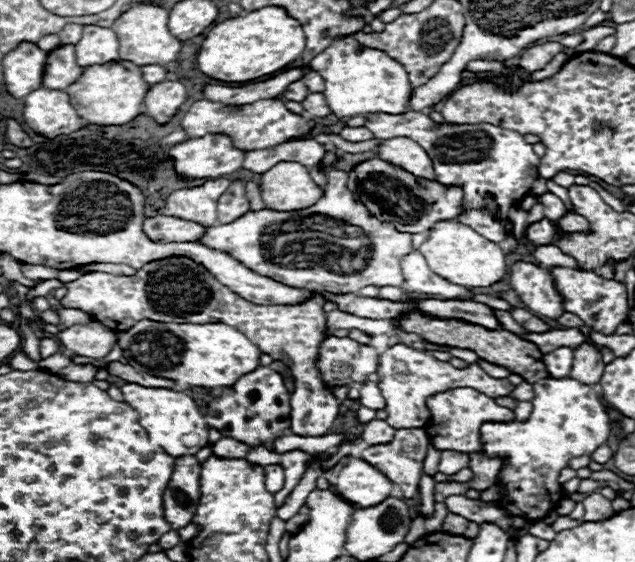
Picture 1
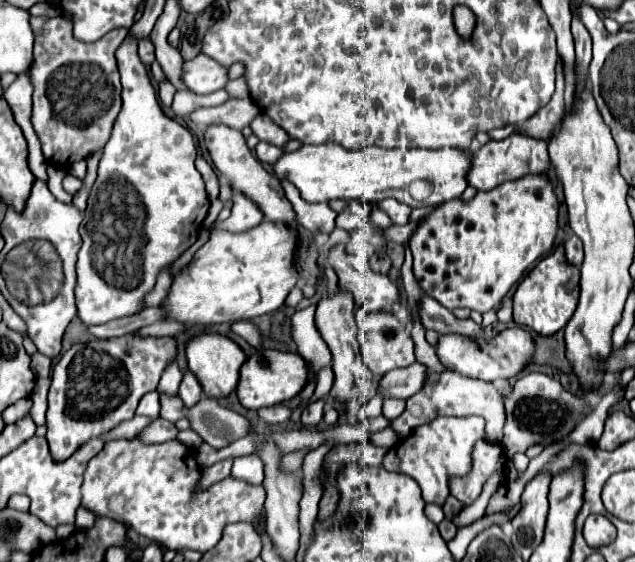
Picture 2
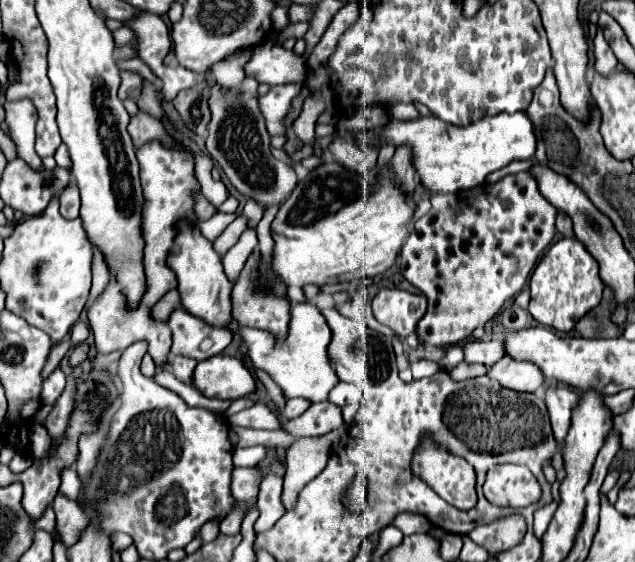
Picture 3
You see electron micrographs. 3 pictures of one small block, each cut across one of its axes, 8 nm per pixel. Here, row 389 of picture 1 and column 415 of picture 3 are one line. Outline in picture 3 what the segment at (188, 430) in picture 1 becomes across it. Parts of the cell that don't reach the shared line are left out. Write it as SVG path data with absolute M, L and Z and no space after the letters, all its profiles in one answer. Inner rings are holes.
M516 112L512 116L510 114L488 116L488 118L476 120L468 126L446 124L440 118L418 118L414 122L390 120L388 126L380 132L380 140L386 140L394 146L410 144L414 150L414 166L420 176L420 182L432 192L458 192L458 190L468 190L468 188L480 186L490 172L508 166L512 160L528 160L536 154L536 132L534 132L534 126L526 112Z

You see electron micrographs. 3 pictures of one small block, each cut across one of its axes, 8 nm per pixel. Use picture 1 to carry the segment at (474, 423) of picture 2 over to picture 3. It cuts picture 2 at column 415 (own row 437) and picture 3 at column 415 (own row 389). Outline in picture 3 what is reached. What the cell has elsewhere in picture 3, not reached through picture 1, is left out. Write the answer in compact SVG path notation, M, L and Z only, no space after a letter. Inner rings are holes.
M422 442L416 456L414 456L414 462L412 462L412 470L424 480L428 482L446 502L450 502L452 506L460 508L460 510L468 510L476 504L476 476L474 476L474 470L468 462L464 462L464 458L458 458L458 456L452 456L448 454L446 450L442 450L436 442Z

